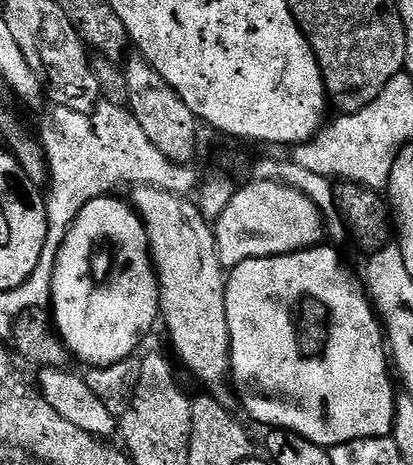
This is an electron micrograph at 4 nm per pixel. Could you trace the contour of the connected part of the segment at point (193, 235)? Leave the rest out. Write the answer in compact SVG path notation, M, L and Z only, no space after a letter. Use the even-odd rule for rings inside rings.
M138 187L133 190L133 206L141 214L150 239L152 260L160 282L160 313L166 317L166 329L174 340L174 349L182 361L206 385L222 385L231 376L231 337L228 311L226 310L226 286L228 273L218 253L218 240L214 237L211 222L206 219L191 198L169 193L163 189Z

